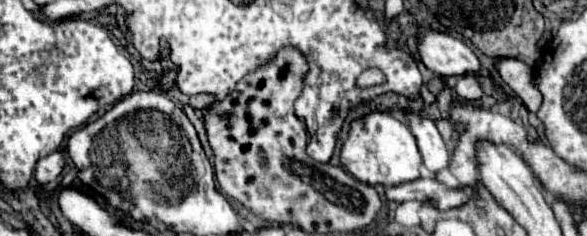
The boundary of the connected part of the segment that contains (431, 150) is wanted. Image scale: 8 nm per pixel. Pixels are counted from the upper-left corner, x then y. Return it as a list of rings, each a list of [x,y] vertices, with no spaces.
[[[406,112],[406,122],[418,142],[418,150],[420,150],[422,160],[428,166],[428,170],[438,172],[438,170],[446,168],[450,154],[446,150],[442,136],[438,134],[434,122],[424,116],[412,114],[412,112]]]

